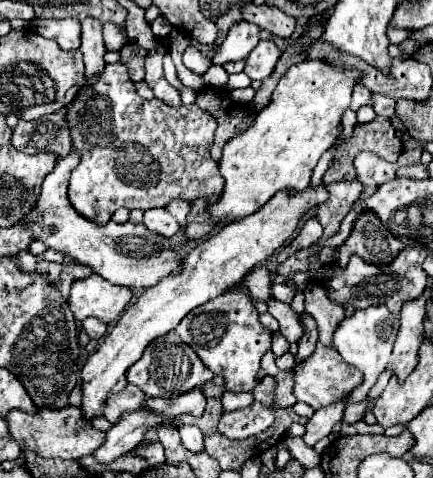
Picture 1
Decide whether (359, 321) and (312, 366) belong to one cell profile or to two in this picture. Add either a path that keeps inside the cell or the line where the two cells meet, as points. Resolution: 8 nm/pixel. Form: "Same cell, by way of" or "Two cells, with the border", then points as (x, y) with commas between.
Two cells, with the border (333, 347), (344, 358), (344, 362), (355, 366), (363, 374), (363, 383), (360, 384), (360, 387), (346, 396)

